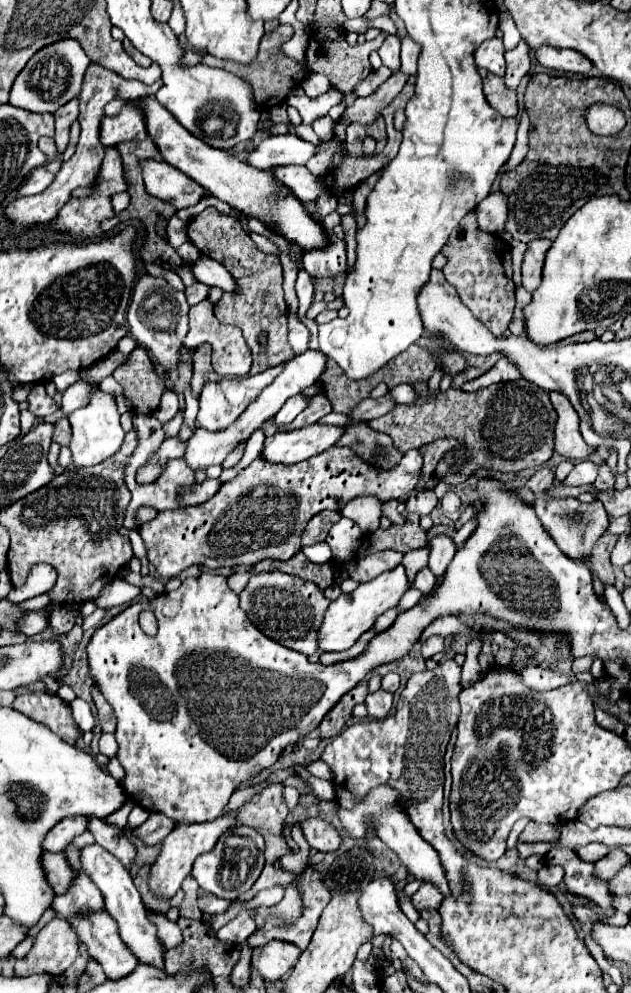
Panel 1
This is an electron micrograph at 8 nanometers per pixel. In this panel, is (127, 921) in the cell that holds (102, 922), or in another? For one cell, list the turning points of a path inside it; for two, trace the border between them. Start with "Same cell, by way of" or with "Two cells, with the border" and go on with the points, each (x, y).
Two cells, with the border (104, 909), (117, 921), (120, 937), (124, 940), (125, 946), (128, 946), (129, 950), (132, 950), (132, 953), (141, 962)

